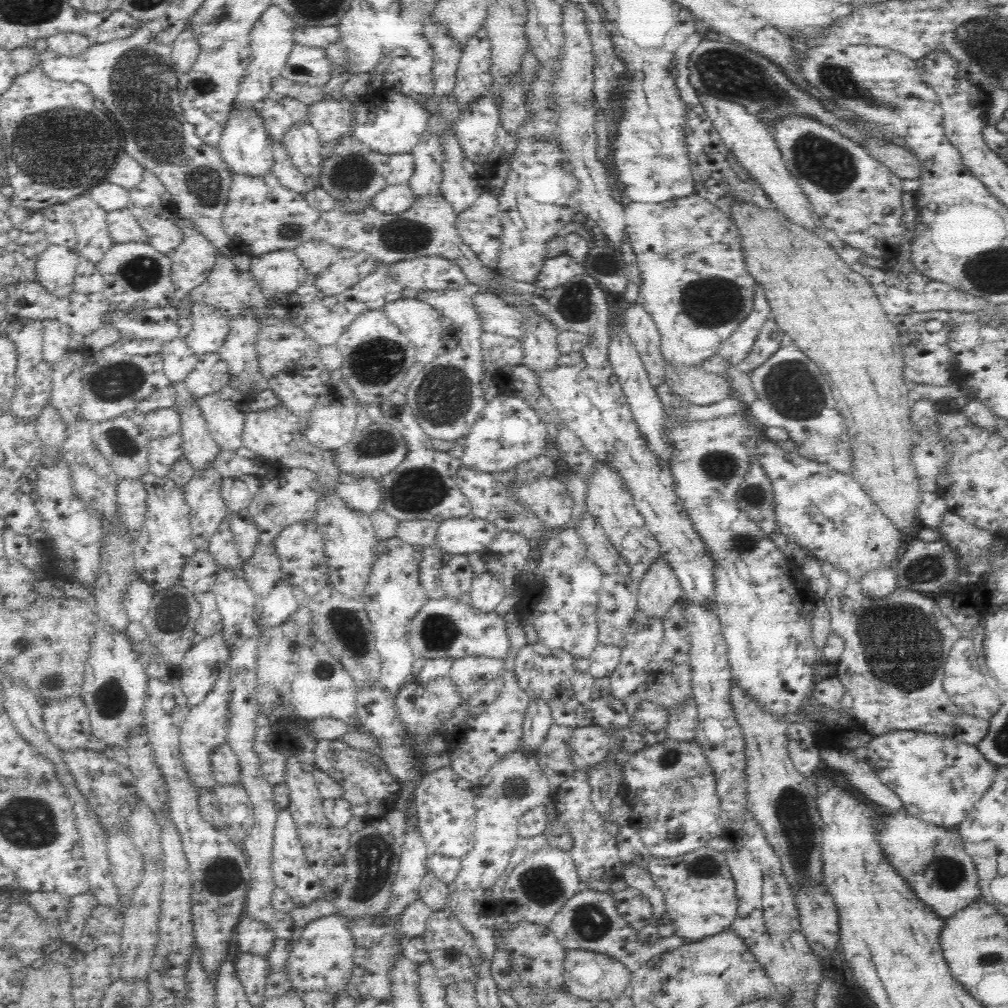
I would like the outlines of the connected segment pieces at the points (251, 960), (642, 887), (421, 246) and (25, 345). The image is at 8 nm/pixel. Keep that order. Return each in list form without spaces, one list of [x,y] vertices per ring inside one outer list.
[[[238,952],[234,959],[234,968],[250,1005],[262,1004],[266,1000],[265,987],[270,975],[270,965],[262,955],[254,953]]]
[[[628,866],[626,870],[623,870],[622,880],[626,880],[628,886],[640,890],[642,896],[651,902],[653,908],[652,923],[658,922],[660,916],[666,913],[664,893],[654,884],[648,870],[644,870],[642,866]]]
[[[230,172],[232,182],[223,214],[223,225],[226,234],[230,237],[229,246],[232,248],[233,253],[240,252],[238,254],[240,260],[244,260],[242,256],[246,256],[246,254],[248,256],[260,256],[267,252],[286,250],[286,248],[293,250],[298,245],[306,242],[306,240],[326,240],[328,244],[332,244],[332,246],[335,246],[337,249],[340,248],[340,250],[350,248],[350,250],[355,250],[356,252],[367,251],[378,264],[393,264],[412,260],[413,258],[420,258],[431,253],[436,256],[443,256],[448,260],[456,260],[469,282],[492,286],[492,283],[488,282],[496,274],[496,270],[484,265],[475,256],[474,251],[463,241],[457,229],[457,214],[454,212],[453,206],[442,194],[436,194],[436,196],[424,194],[424,196],[415,197],[412,206],[398,214],[380,212],[373,206],[372,199],[368,206],[358,210],[358,214],[348,214],[345,201],[338,200],[332,212],[324,212],[324,214],[318,216],[309,206],[304,205],[302,196],[297,196],[294,191],[288,192],[279,183],[280,179],[274,174],[269,173],[258,177]]]
[[[14,317],[1,328],[4,336],[8,340],[16,342],[16,350],[20,350],[18,362],[16,362],[16,394],[12,398],[12,414],[16,414],[18,418],[35,422],[36,414],[40,414],[40,410],[46,406],[46,402],[50,400],[50,392],[52,392],[52,366],[48,362],[44,362],[44,358],[40,358],[40,350],[42,350],[42,323],[41,320]]]

